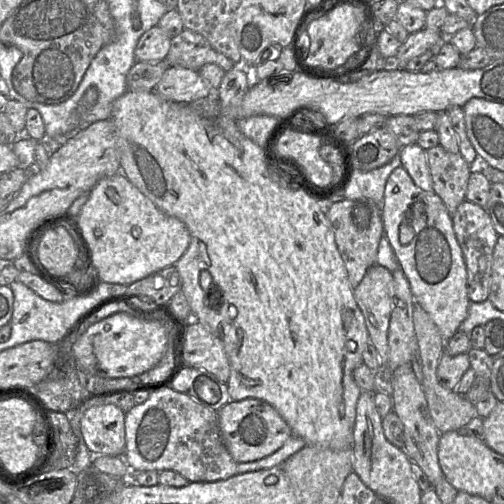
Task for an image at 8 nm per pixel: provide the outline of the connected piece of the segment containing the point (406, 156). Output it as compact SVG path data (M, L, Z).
M418 143L404 146L400 150L401 163L415 185L427 192L433 191L433 183L426 159L426 150Z

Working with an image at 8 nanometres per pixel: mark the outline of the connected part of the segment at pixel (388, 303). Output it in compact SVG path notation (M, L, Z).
M378 264L371 266L359 285L353 289L353 294L381 367L388 368L388 328L394 305L392 272Z

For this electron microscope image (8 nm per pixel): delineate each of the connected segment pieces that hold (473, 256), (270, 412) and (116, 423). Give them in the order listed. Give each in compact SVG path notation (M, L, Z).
M464 200L452 217L453 228L461 247L467 270L467 292L470 301L488 299L491 283L494 247L499 235L495 231L488 212L479 205Z
M257 398L229 401L218 410L217 414L223 442L237 463L258 460L272 454L292 435L289 425L277 410Z
M112 404L95 406L84 413L81 433L93 456L124 456L125 414Z

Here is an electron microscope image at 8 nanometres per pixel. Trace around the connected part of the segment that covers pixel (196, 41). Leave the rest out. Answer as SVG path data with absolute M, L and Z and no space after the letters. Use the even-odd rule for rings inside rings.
M186 29L171 38L170 49L165 60L169 66L195 71L199 71L205 64L216 64L225 72L235 66L229 58L212 48L202 35Z

